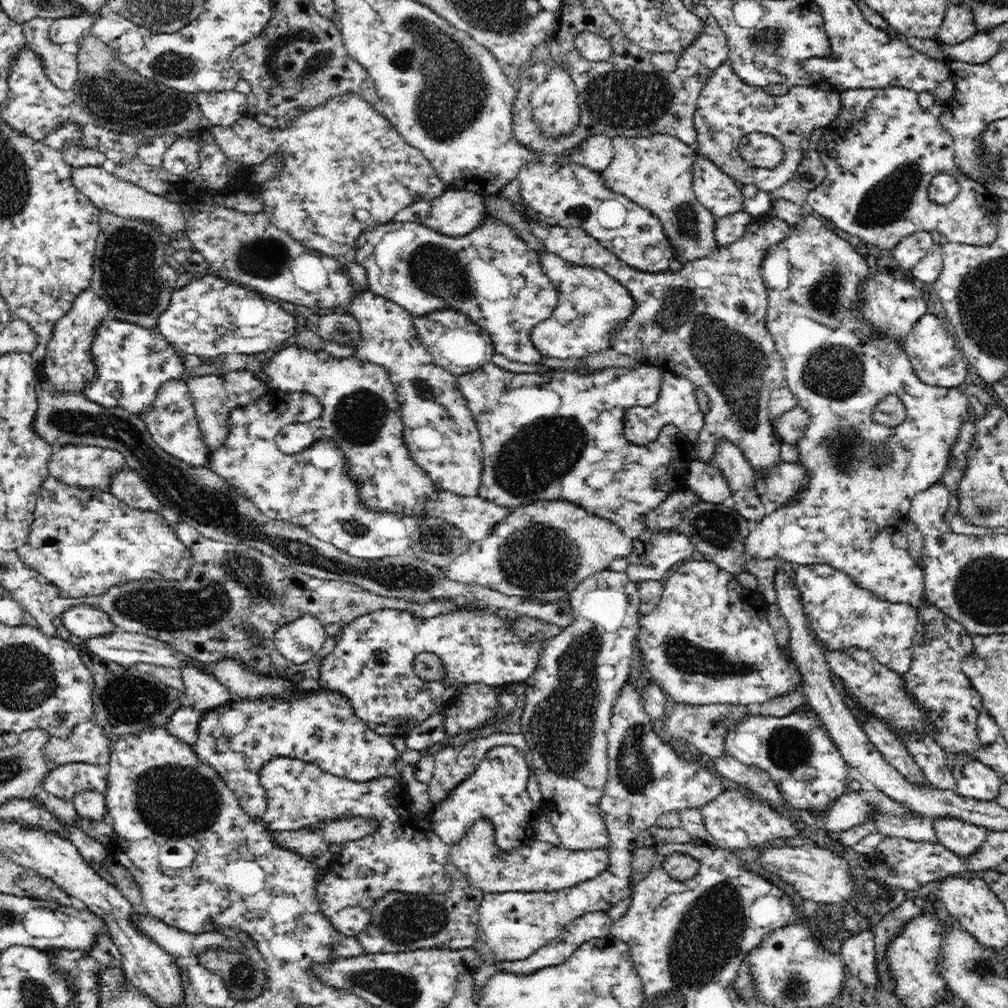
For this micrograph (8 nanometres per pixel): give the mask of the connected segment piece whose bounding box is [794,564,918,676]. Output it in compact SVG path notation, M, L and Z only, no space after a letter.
M799 565L794 573L808 625L821 645L834 650L857 646L868 651L892 672L901 676L908 673L912 662L912 638L915 638L916 626L918 626L916 606L909 602L888 602L886 599L879 599L871 590L856 586L848 574L828 565Z

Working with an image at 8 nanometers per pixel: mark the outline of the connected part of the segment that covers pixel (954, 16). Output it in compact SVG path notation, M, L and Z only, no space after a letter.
M950 4L936 38L949 47L962 44L976 34L972 13L968 8Z

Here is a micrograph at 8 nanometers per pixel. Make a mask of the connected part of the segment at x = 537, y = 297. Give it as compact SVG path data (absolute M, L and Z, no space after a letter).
M494 217L488 218L476 232L460 238L441 236L425 225L381 225L360 237L355 250L355 260L366 267L370 291L393 300L411 314L428 314L440 306L454 306L484 328L498 354L524 364L539 364L542 354L533 343L532 332L550 318L558 298L556 289L542 273L538 256L531 246Z

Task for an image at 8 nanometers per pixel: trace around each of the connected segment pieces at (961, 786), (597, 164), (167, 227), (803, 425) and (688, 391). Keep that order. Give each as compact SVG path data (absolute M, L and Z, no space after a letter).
M972 760L961 772L955 789L960 796L977 801L996 801L1003 780L991 767L978 760Z
M595 136L581 142L581 145L571 154L570 158L555 158L554 160L569 159L603 173L611 165L614 155L615 148L611 138Z
M87 166L83 169L74 169L74 184L79 192L92 199L100 210L110 211L128 219L154 221L160 232L170 235L171 238L184 237L185 223L181 216L180 203L168 202L161 195L149 194L142 187L116 176L115 172L107 172L101 166Z
M798 403L796 406L784 410L782 414L773 414L771 423L774 435L782 443L796 445L800 439L805 437L811 420L811 412Z
M663 373L663 385L658 400L651 405L636 405L628 408L624 422L624 437L638 445L645 445L654 440L662 427L668 423L675 424L692 442L695 442L703 431L706 414L700 411L696 386L687 378Z

